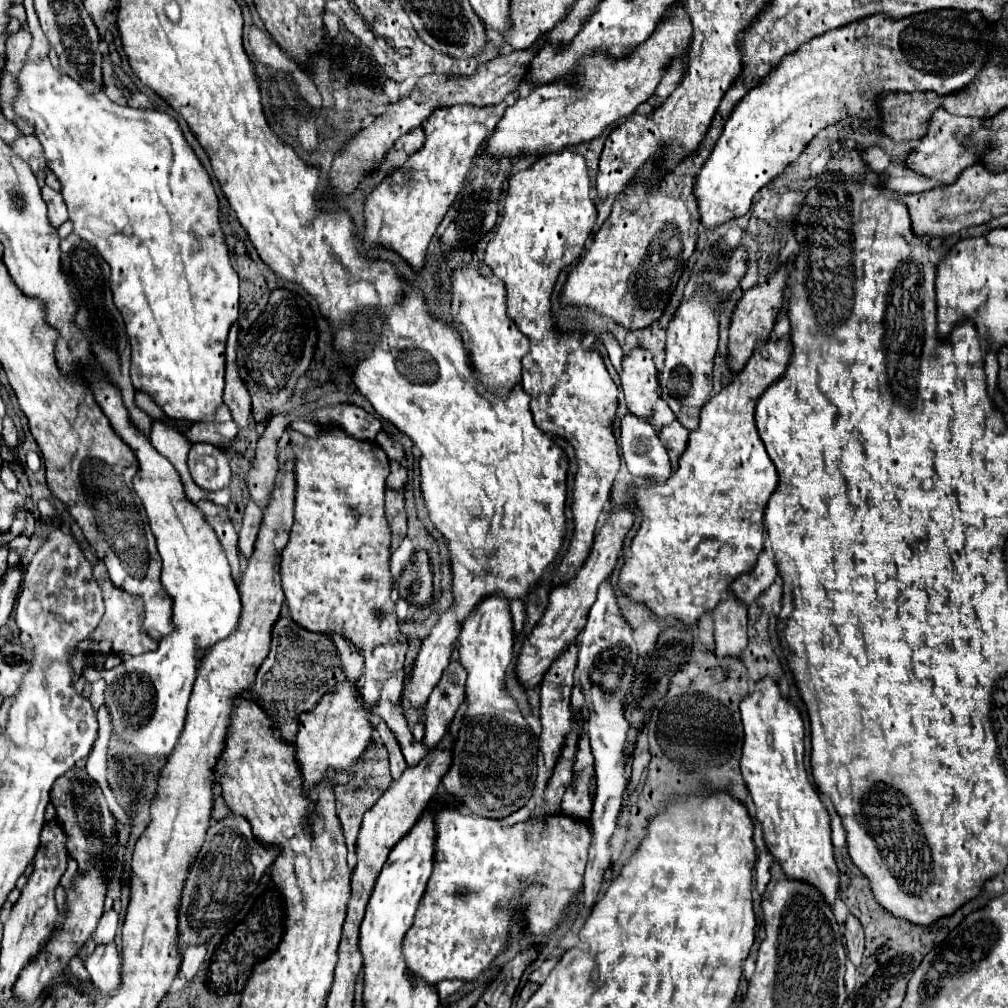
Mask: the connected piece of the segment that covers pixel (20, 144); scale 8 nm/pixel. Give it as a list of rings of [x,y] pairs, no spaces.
[[[20,136],[20,140],[16,140],[12,146],[12,152],[16,156],[20,156],[22,160],[30,162],[36,178],[38,178],[38,184],[44,186],[44,168],[46,168],[46,162],[42,158],[42,150],[40,150],[40,144],[34,136]]]

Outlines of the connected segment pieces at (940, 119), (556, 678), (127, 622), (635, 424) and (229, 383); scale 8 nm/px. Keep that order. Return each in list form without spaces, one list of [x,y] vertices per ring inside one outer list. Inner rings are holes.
[[[938,108],[938,112],[934,112],[934,116],[930,118],[930,126],[928,126],[926,136],[920,140],[920,144],[914,148],[914,152],[906,158],[906,166],[916,170],[922,176],[934,180],[936,184],[952,184],[964,168],[982,160],[982,156],[978,152],[968,150],[966,140],[968,140],[970,132],[986,128],[986,122],[988,120],[954,116],[954,114],[946,112],[944,108]]]
[[[572,644],[566,650],[566,656],[562,654],[554,668],[550,668],[542,680],[542,690],[540,690],[540,722],[542,722],[542,734],[540,734],[540,750],[544,754],[544,764],[548,768],[548,774],[554,772],[554,766],[558,762],[558,756],[562,752],[562,742],[574,728],[572,712],[570,712],[570,690],[574,686],[574,670],[576,670],[576,656],[578,648]]]
[[[100,562],[98,566],[94,566],[94,578],[100,584],[102,592],[104,592],[104,604],[106,604],[106,612],[98,624],[98,628],[92,632],[92,638],[86,640],[86,652],[96,652],[96,654],[132,654],[138,656],[142,652],[150,652],[154,648],[158,648],[158,640],[150,638],[144,630],[142,630],[142,606],[124,590],[116,588],[110,578],[108,572],[104,568],[104,564]]]
[[[628,412],[620,424],[620,446],[626,466],[636,478],[662,482],[670,476],[672,468],[666,448],[646,420]]]
[[[238,322],[232,324],[226,344],[226,388],[224,404],[230,408],[232,418],[238,426],[248,426],[250,422],[250,394],[240,378],[236,364],[236,342],[238,342]]]

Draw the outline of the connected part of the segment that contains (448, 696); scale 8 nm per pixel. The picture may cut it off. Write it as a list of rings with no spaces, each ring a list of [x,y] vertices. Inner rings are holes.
[[[452,660],[438,682],[438,688],[434,688],[424,708],[422,742],[428,750],[436,748],[440,740],[446,736],[456,710],[464,702],[464,682],[466,682],[466,670],[458,660]]]

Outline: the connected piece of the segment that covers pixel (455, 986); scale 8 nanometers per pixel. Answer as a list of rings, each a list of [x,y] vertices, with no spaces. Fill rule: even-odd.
[[[444,980],[444,982],[440,982],[440,984],[436,986],[436,988],[438,988],[440,1002],[446,1002],[448,996],[456,994],[456,992],[462,988],[462,984],[464,984],[464,982],[460,982],[460,980]]]

